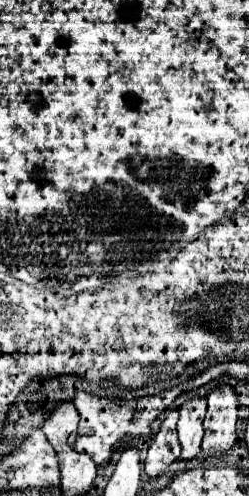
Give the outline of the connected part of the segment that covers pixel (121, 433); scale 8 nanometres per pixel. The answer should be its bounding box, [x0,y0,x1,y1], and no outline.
[69,387,183,467]

